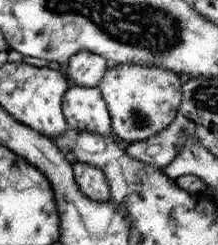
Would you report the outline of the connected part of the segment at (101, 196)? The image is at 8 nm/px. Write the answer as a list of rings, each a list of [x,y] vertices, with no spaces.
[[[72,163],[71,168],[77,189],[92,201],[111,199],[106,179],[100,169],[88,163]]]

